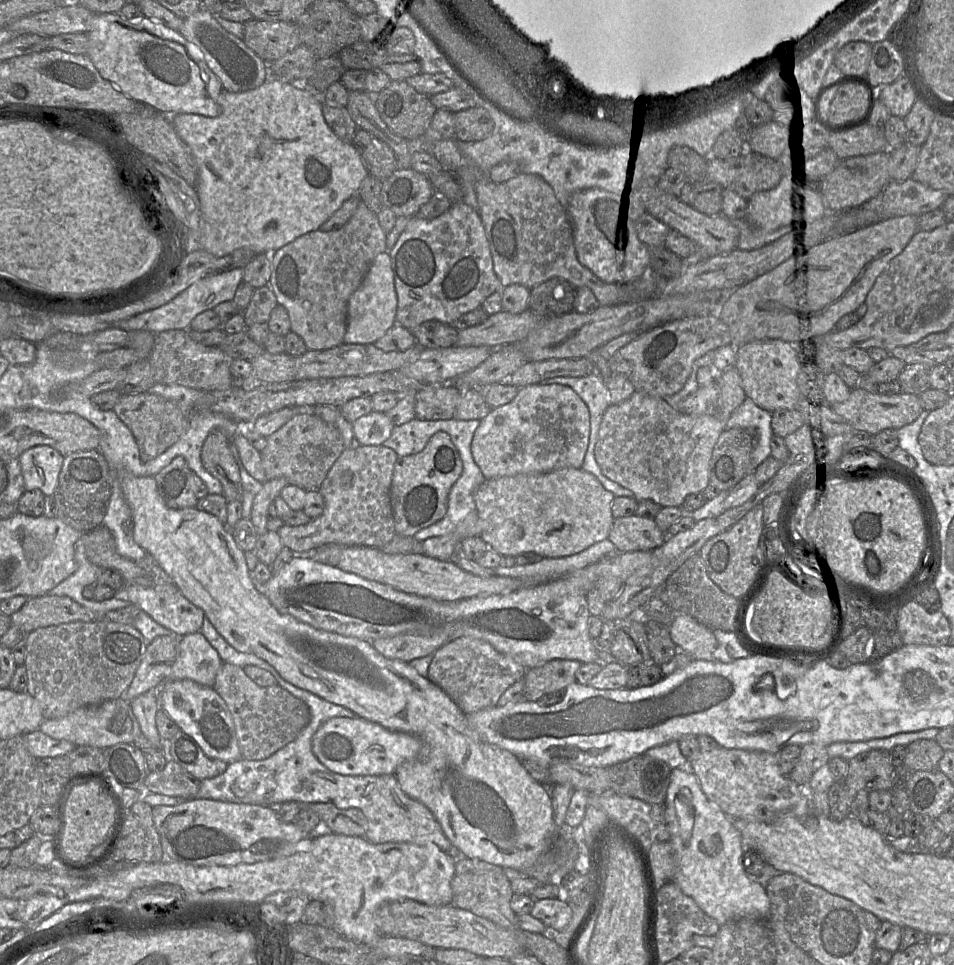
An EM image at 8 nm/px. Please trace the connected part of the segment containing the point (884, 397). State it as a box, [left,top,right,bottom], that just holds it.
[831,387,924,435]

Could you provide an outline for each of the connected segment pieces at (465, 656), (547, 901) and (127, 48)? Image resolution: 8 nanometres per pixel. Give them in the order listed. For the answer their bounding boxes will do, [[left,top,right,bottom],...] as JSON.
[[427,637,526,715],[529,897,572,936],[87,13,223,117]]

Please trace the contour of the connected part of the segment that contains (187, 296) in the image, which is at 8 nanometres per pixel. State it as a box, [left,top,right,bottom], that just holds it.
[116,268,243,334]

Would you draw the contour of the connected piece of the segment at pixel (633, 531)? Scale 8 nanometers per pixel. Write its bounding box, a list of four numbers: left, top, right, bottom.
[608,514,668,552]

